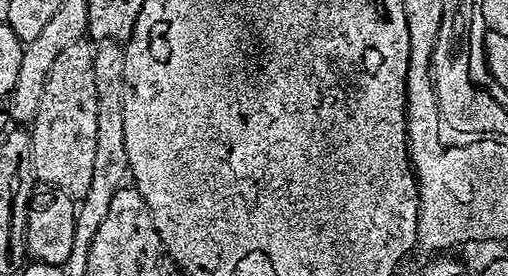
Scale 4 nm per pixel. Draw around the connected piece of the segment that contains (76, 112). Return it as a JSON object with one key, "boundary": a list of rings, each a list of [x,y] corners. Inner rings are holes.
{"boundary":[[[82,38],[71,42],[55,58],[51,74],[47,74],[47,86],[43,86],[43,98],[39,110],[31,121],[33,150],[31,165],[37,171],[37,180],[46,184],[56,184],[64,188],[74,198],[83,198],[87,186],[91,186],[91,176],[95,174],[95,144],[99,134],[99,98],[95,86],[95,48],[88,39]]]}

